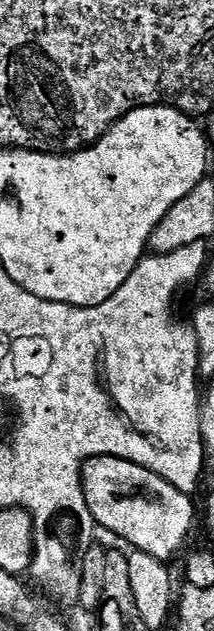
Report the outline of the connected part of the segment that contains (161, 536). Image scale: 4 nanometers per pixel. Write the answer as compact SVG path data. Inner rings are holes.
M93 456L91 460L87 460L82 466L82 493L99 529L107 528L112 535L119 536L126 544L131 544L131 549L152 554L152 558L157 560L173 561L173 556L185 546L186 539L194 528L194 504L190 501L191 497L176 490L176 486L169 484L160 474L124 458Z

